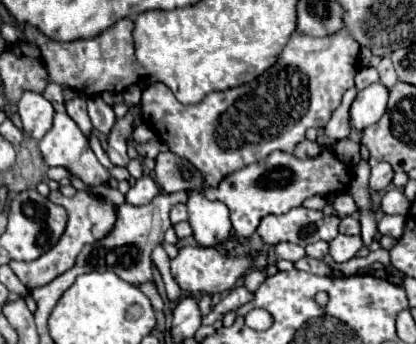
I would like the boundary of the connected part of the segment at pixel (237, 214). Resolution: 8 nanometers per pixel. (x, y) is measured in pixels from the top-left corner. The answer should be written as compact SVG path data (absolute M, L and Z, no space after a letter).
M322 146L322 152L316 158L298 160L288 152L274 152L266 160L250 164L230 176L226 176L218 186L206 186L202 194L210 200L220 200L230 210L230 222L234 236L242 242L248 242L256 232L260 220L268 214L284 214L290 208L302 206L302 202L314 194L342 194L352 182L352 172L348 166L338 160L330 146Z

